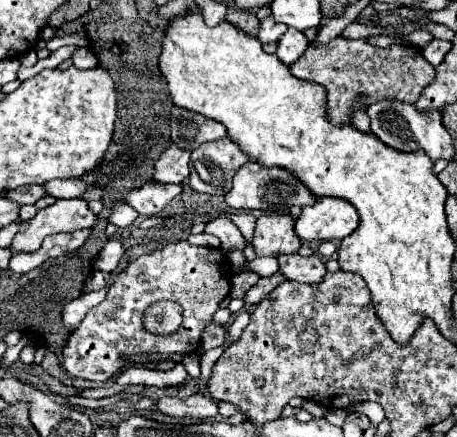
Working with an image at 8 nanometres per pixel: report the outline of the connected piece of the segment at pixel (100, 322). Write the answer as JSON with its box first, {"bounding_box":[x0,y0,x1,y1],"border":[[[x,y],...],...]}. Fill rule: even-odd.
{"bounding_box":[63,240,231,382],"border":[[[179,240],[179,242],[169,242],[163,248],[157,248],[145,256],[139,256],[137,260],[131,260],[125,270],[121,270],[121,274],[115,278],[113,286],[109,288],[107,298],[91,308],[87,312],[87,316],[83,318],[83,322],[71,332],[65,348],[63,348],[63,366],[65,370],[75,376],[75,378],[85,378],[85,380],[93,380],[93,382],[105,382],[111,376],[119,373],[125,366],[125,358],[131,354],[139,354],[139,352],[165,352],[165,354],[173,354],[173,352],[181,352],[181,354],[191,354],[199,348],[199,340],[201,340],[201,332],[203,328],[213,320],[213,314],[219,310],[221,302],[229,296],[231,290],[231,264],[229,258],[217,248],[203,248],[203,246],[193,246],[187,240]],[[159,300],[173,300],[183,308],[183,322],[179,326],[179,330],[175,334],[169,336],[157,336],[151,334],[149,330],[145,330],[143,326],[143,314],[149,306],[153,306]]]}

